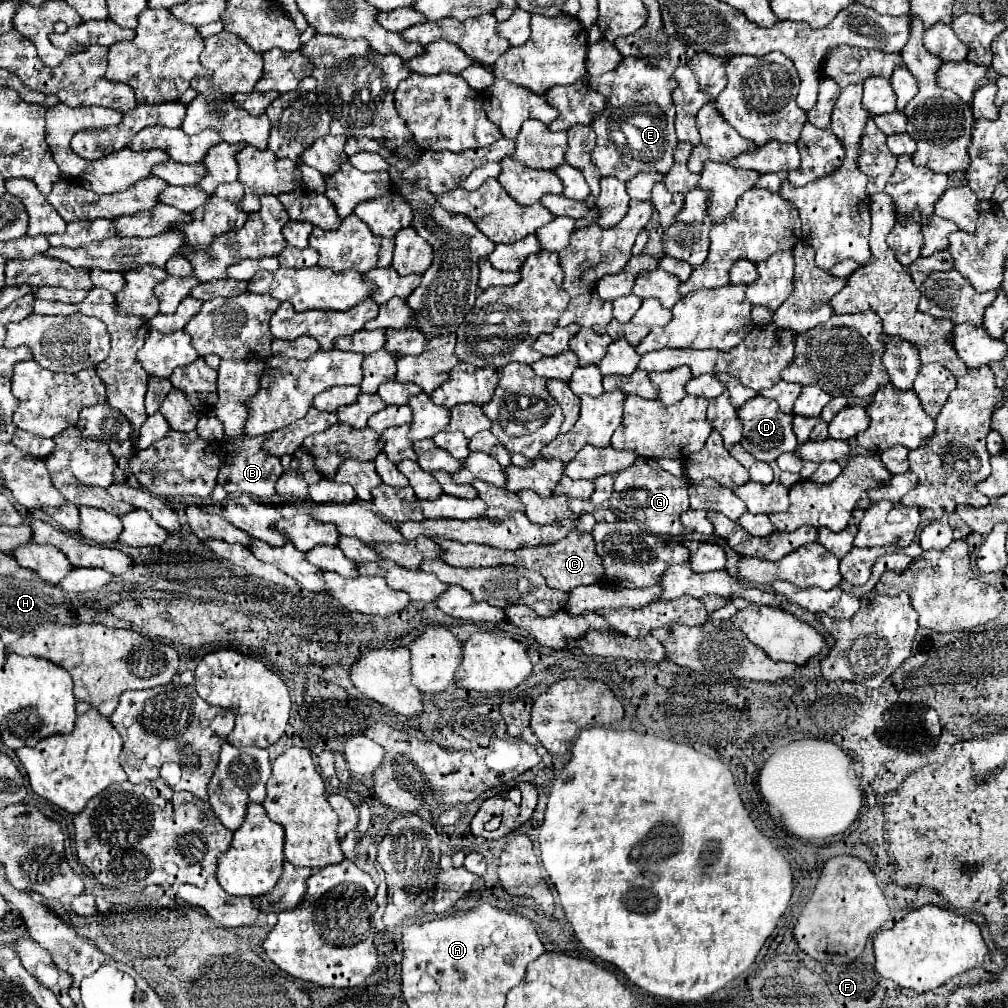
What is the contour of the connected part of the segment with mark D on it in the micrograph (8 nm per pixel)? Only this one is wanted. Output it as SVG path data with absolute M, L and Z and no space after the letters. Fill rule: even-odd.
M758 395L738 409L738 417L744 423L744 437L742 437L740 445L748 453L752 453L756 459L766 461L766 463L776 461L782 471L800 473L802 459L800 459L798 453L794 453L794 449L798 447L798 441L796 441L796 435L792 435L792 419L794 419L792 413L782 413L774 399L766 399L766 397ZM786 451L792 451L792 453L786 453Z

